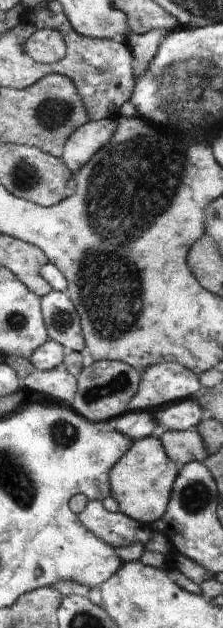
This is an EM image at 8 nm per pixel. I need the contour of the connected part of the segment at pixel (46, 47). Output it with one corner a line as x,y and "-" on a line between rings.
51,28
35,31
28,47
35,61
43,63
59,61
66,54
66,45
62,33

